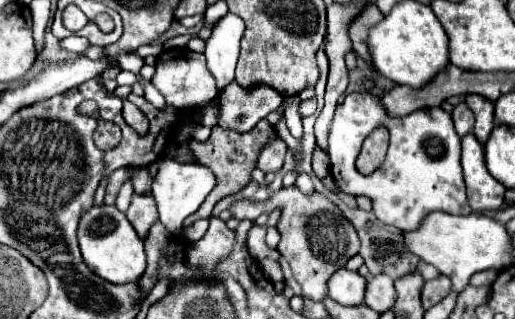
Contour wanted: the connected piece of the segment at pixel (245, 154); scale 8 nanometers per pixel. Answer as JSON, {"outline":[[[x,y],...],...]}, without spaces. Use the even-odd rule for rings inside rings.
{"outline":[[[260,120],[250,132],[244,132],[244,134],[234,132],[234,130],[222,130],[220,126],[214,126],[214,128],[212,128],[212,134],[210,134],[210,138],[208,138],[206,142],[196,142],[196,140],[192,140],[192,152],[194,152],[196,162],[202,164],[202,166],[208,166],[208,168],[216,174],[218,184],[216,184],[216,188],[208,194],[206,202],[204,202],[190,218],[186,218],[184,226],[190,226],[190,224],[194,224],[194,222],[200,220],[200,218],[210,218],[210,212],[212,212],[214,204],[216,204],[220,198],[224,198],[224,196],[228,196],[228,194],[232,194],[232,192],[242,190],[242,188],[250,182],[250,172],[256,168],[256,156],[258,156],[258,152],[260,152],[260,146],[262,146],[264,142],[268,142],[268,138],[272,136],[270,132],[272,132],[270,124],[268,124],[266,120]]]}

